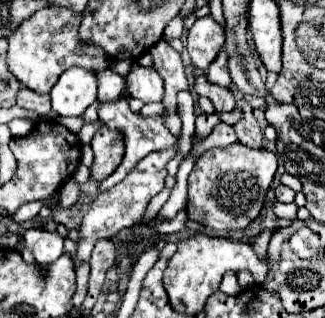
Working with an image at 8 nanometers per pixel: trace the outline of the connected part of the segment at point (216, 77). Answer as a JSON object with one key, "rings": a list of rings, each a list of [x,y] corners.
{"rings":[[[220,52],[218,58],[210,64],[210,68],[208,68],[208,72],[206,72],[206,78],[208,78],[208,82],[218,84],[218,86],[222,86],[222,88],[230,88],[230,86],[232,86],[230,74],[228,74],[228,70],[226,70],[226,52]]]}

